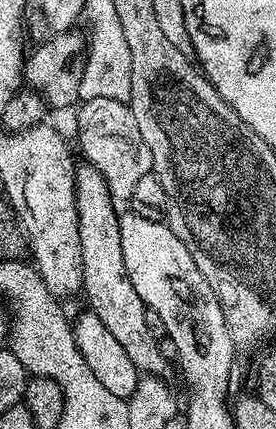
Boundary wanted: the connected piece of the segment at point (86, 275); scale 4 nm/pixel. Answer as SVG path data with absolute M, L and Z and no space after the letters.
M82 162L74 170L75 184L75 204L79 216L80 232L80 258L82 259L82 287L81 295L86 295L89 311L96 314L100 322L112 333L112 338L124 347L124 352L128 354L129 360L138 368L139 373L156 376L159 378L167 377L170 362L160 356L158 341L150 337L145 325L144 314L146 305L140 294L136 294L136 286L128 278L128 270L124 266L124 250L120 246L120 216L114 213L116 201L114 195L108 190L108 182L90 164Z

